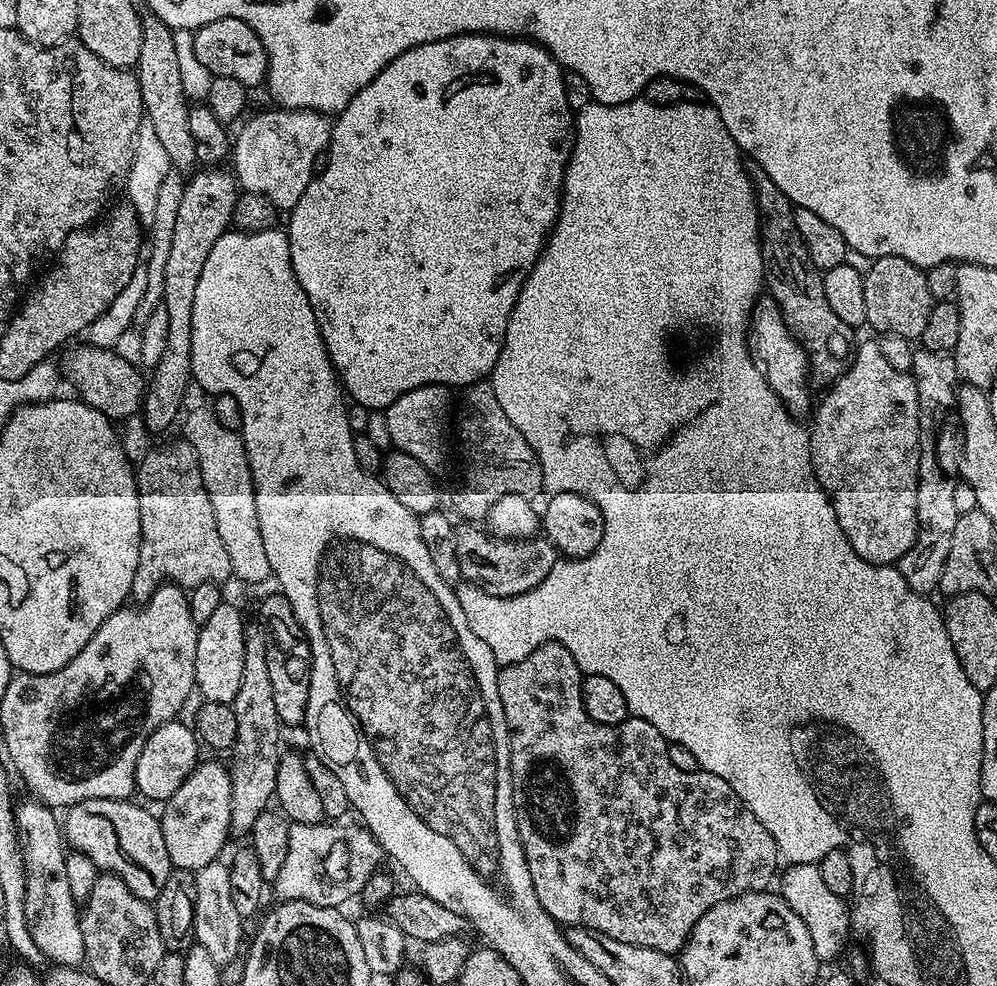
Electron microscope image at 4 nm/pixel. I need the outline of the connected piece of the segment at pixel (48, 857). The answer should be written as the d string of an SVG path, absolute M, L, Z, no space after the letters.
M35 798L16 804L16 832L24 851L26 866L26 926L42 950L45 961L56 966L84 964L81 909L70 894L70 878L66 878L66 841L57 813Z

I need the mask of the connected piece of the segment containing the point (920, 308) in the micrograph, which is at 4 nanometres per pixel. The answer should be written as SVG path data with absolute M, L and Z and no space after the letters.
M878 256L869 264L872 265L864 272L867 327L872 327L876 334L919 341L934 303L927 285L927 271L897 256Z

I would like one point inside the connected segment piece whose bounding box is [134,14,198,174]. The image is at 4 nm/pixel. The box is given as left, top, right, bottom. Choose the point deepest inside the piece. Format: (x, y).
(157, 68)

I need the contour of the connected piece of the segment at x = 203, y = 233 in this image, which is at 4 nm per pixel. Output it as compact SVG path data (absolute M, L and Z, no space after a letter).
M204 166L199 170L193 171L187 177L184 185L184 193L182 194L182 202L178 205L178 218L174 218L174 235L170 238L170 255L166 257L166 270L162 274L162 306L166 310L166 318L170 321L166 325L166 346L162 350L162 358L158 358L158 362L150 370L150 387L145 391L144 403L142 405L142 417L144 416L144 424L152 432L164 432L172 423L181 415L180 407L184 404L184 399L188 396L188 387L193 387L192 379L192 363L190 362L190 334L194 326L194 293L198 291L198 278L202 278L202 266L206 266L206 258L210 258L210 250L214 250L214 242L218 242L218 238L229 231L232 224L232 215L234 214L234 206L238 195L238 181L231 171L223 172L225 169L220 166Z

